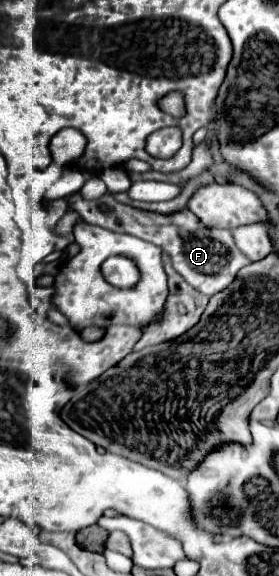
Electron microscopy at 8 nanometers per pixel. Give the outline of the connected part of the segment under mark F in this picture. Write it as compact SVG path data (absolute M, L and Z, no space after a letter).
M74 193L68 199L70 209L74 209L86 223L104 227L108 231L118 231L118 233L128 233L136 235L148 243L158 245L164 249L170 259L172 267L200 293L206 297L212 297L214 293L224 291L236 277L236 273L248 265L248 257L236 249L232 241L232 231L228 229L208 229L200 223L200 219L192 211L178 211L174 215L158 215L150 211L140 211L130 205L122 205L114 199L112 193L104 193L98 199L84 199L78 193Z

